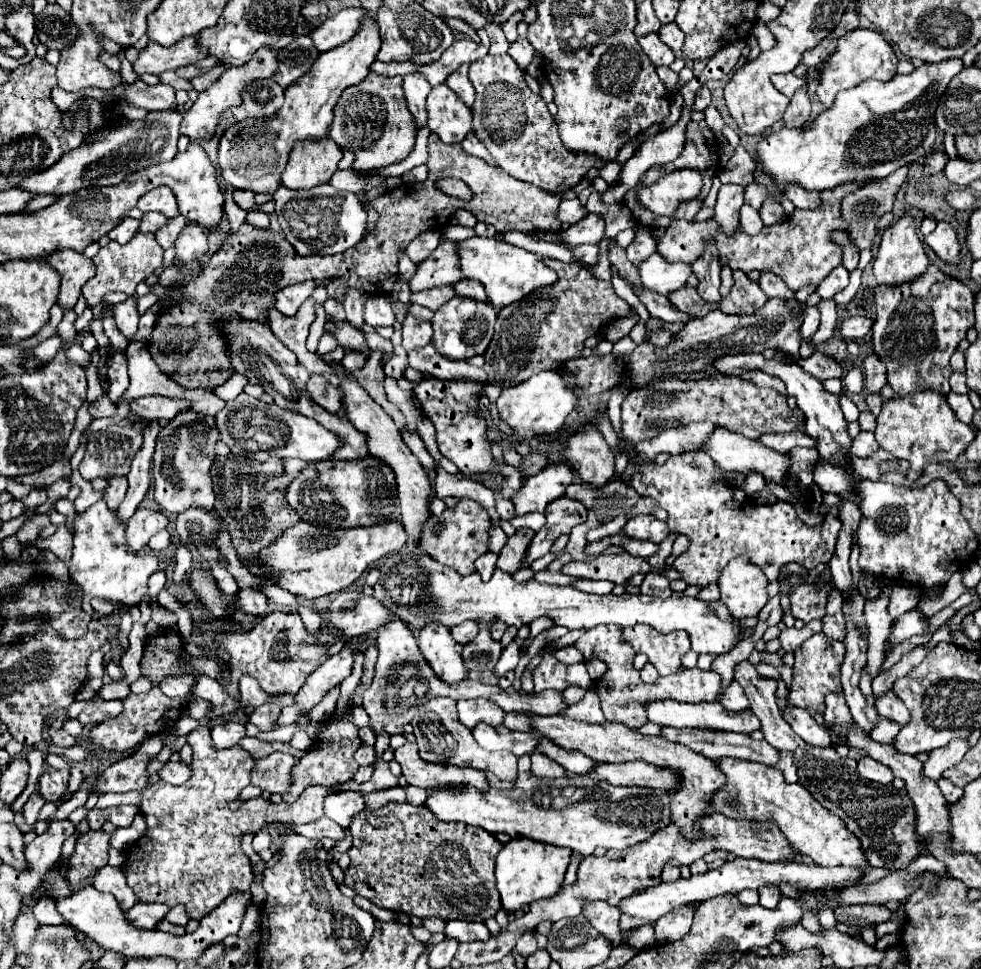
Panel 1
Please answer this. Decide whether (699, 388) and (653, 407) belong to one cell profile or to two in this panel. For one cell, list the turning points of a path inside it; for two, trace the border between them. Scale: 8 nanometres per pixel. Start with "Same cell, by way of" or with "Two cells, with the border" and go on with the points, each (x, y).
Same cell, by way of (687, 395)

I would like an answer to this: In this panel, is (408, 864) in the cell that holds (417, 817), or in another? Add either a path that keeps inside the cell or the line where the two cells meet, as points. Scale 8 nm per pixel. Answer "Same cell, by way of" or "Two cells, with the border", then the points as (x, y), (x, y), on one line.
Same cell, by way of (408, 834)

